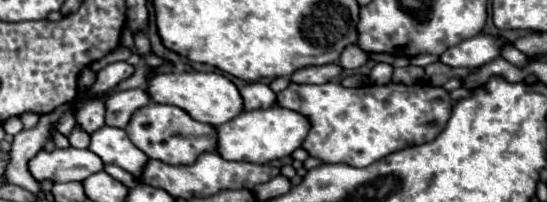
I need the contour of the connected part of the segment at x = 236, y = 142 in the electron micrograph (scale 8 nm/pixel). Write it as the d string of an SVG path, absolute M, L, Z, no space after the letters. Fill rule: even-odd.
M272 106L266 110L244 110L234 120L220 124L216 130L218 130L216 152L224 160L244 160L254 164L266 164L266 162L290 156L296 148L300 148L302 140L308 134L308 118L304 118L294 110Z

